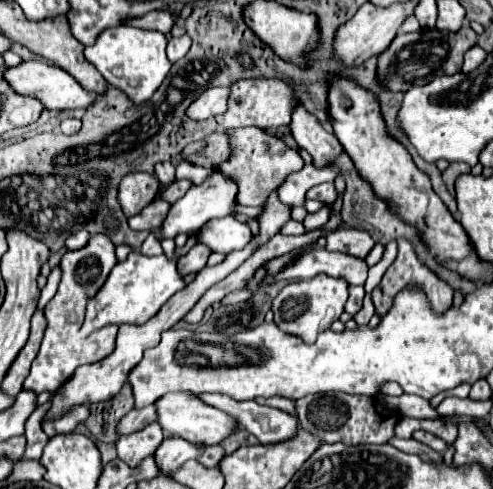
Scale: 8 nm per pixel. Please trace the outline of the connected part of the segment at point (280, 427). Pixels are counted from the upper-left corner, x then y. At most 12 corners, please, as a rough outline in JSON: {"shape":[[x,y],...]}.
{"shape":[[196,395],[240,421],[260,443],[296,435],[298,419],[256,401]]}

